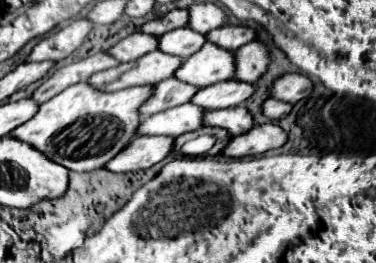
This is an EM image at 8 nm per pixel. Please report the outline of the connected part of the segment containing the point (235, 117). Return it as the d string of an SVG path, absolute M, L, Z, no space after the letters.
M244 105L226 107L226 109L218 109L218 111L206 111L202 121L208 127L222 127L222 129L226 129L232 137L242 135L242 133L246 133L248 129L254 127L252 115L246 111Z

